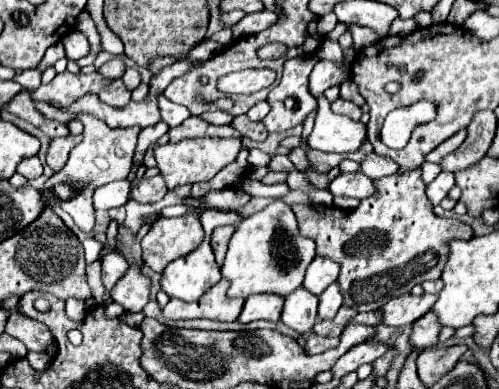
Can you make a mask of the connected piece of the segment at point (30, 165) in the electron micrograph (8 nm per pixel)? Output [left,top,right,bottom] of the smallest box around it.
[17,157,43,179]

